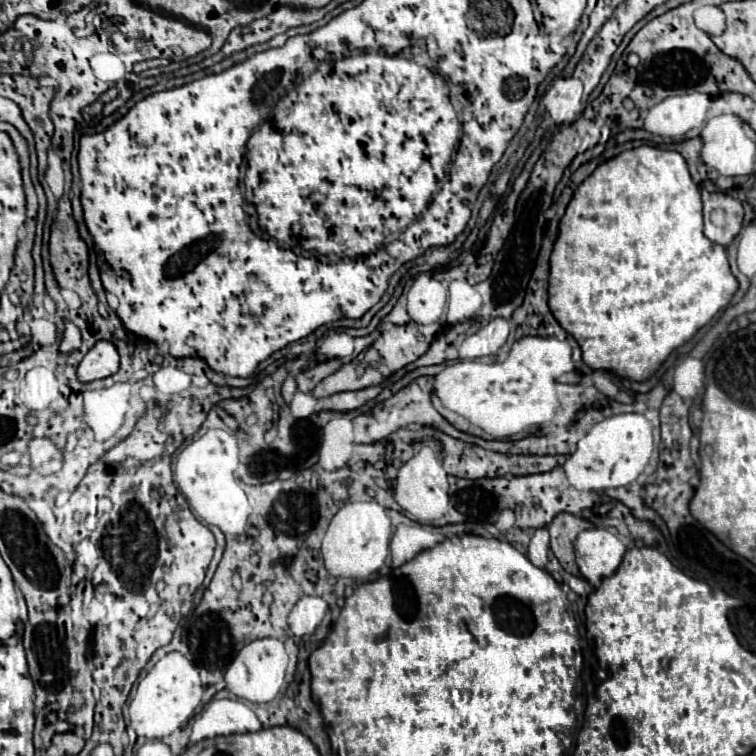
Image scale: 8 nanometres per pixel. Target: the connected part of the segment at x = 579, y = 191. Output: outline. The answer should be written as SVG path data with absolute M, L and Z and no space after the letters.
M638 146L626 152L620 152L618 156L602 162L574 192L566 214L560 220L560 234L558 240L554 244L550 256L550 286L548 286L548 294L550 294L550 310L554 314L554 318L558 320L558 324L570 334L574 336L574 340L578 342L580 350L582 350L582 360L594 368L594 370L610 370L622 378L628 380L636 380L636 382L644 382L648 380L658 368L660 364L668 358L668 354L682 346L684 342L688 342L702 326L706 326L720 310L724 310L734 292L738 290L738 280L734 278L730 264L728 264L728 254L726 248L720 244L710 242L704 234L702 234L704 222L702 222L702 200L700 200L700 186L690 178L686 160L676 152L676 150L660 150L656 146Z

